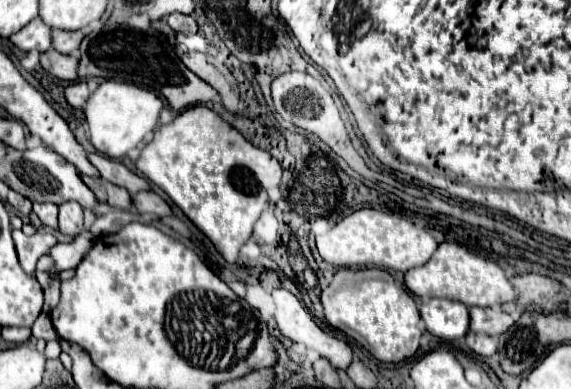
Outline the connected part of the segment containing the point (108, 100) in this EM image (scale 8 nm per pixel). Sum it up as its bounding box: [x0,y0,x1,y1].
[83,80,163,158]

